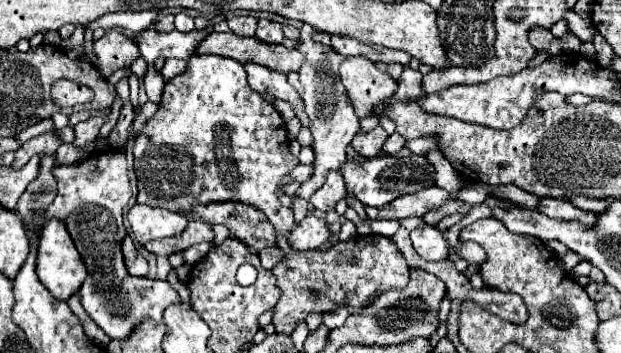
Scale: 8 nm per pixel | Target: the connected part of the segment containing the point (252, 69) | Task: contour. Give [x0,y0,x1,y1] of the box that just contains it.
[245,65,309,125]

